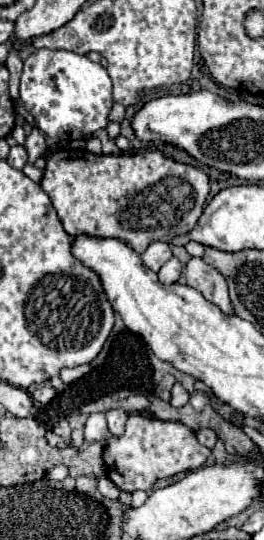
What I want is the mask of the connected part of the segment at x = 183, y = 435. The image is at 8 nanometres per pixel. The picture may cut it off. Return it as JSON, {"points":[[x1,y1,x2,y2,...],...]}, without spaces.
{"points":[[91,413,85,423,85,441,107,441,103,451,103,461,107,471,117,471,123,479,123,485,117,485,125,493,133,493,137,489,151,491,153,483,159,479,169,479,177,473,187,473,193,469,201,469,211,455,211,449,201,445,195,433,183,423,161,421,151,415,131,413,125,425,125,435,113,437,107,429,103,413]]}

